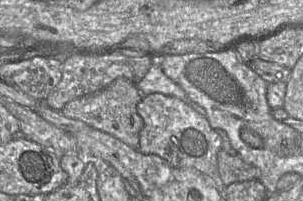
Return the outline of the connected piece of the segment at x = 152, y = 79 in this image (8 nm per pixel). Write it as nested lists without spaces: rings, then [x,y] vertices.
[[[158,61],[152,62],[146,75],[136,86],[143,96],[152,93],[162,93],[164,95],[173,96],[187,103],[198,113],[205,116],[205,110],[193,102],[177,83],[165,75]]]

